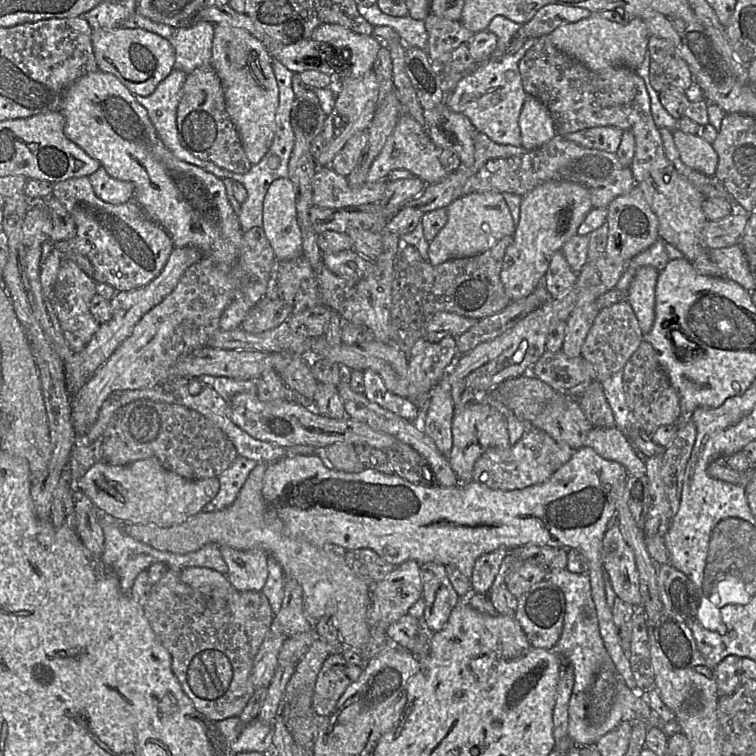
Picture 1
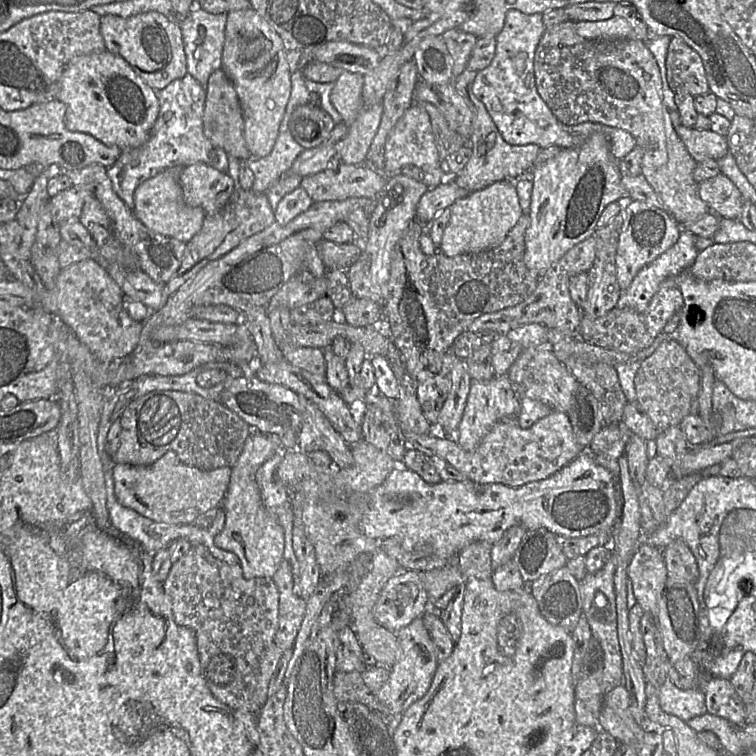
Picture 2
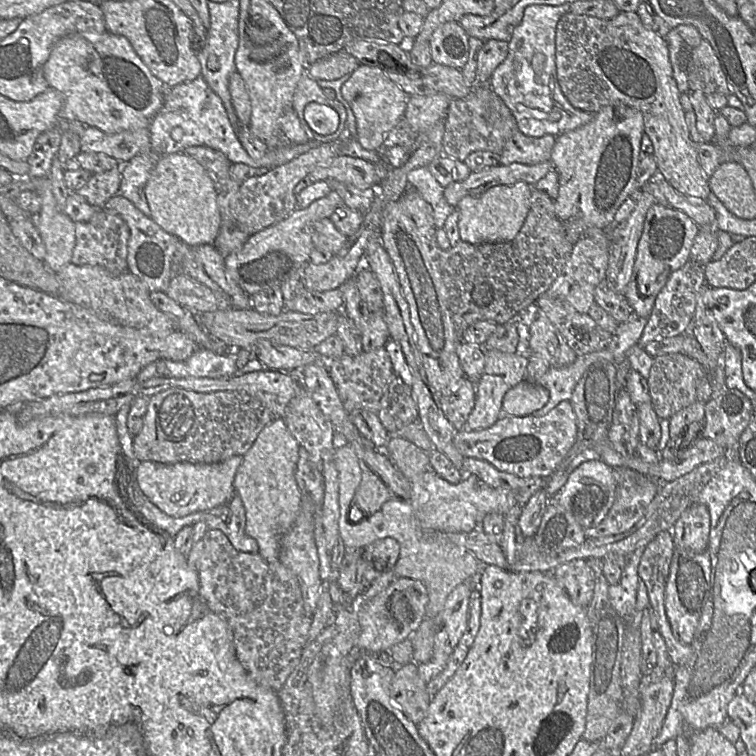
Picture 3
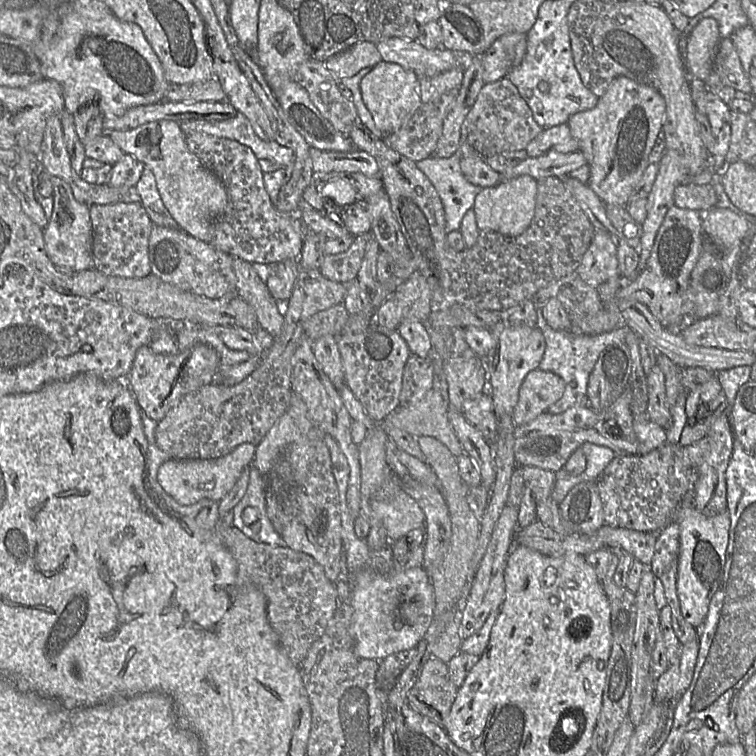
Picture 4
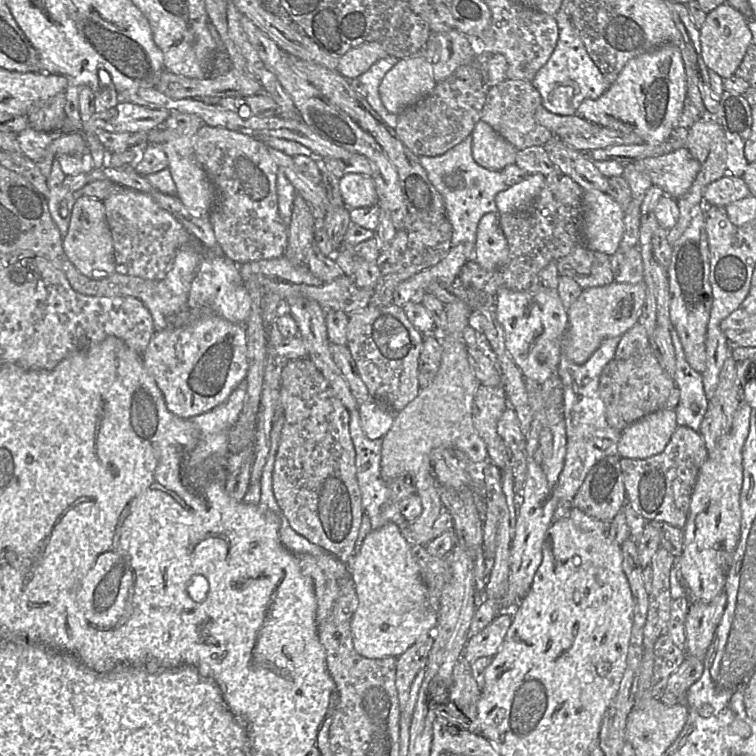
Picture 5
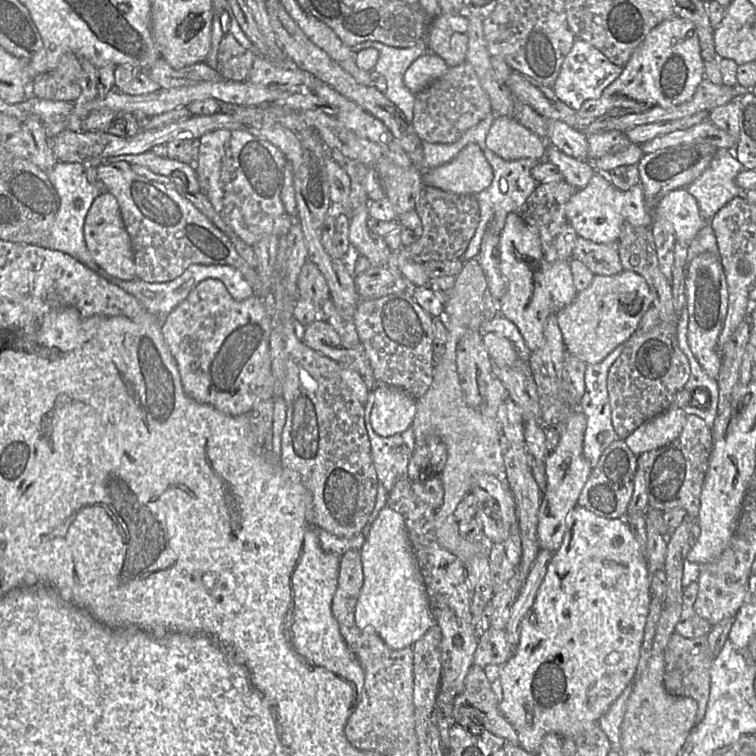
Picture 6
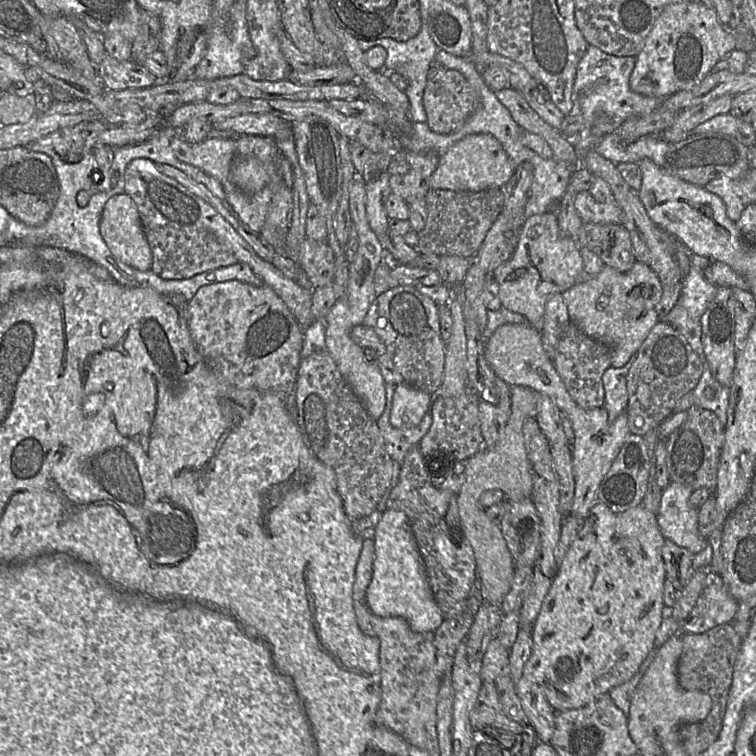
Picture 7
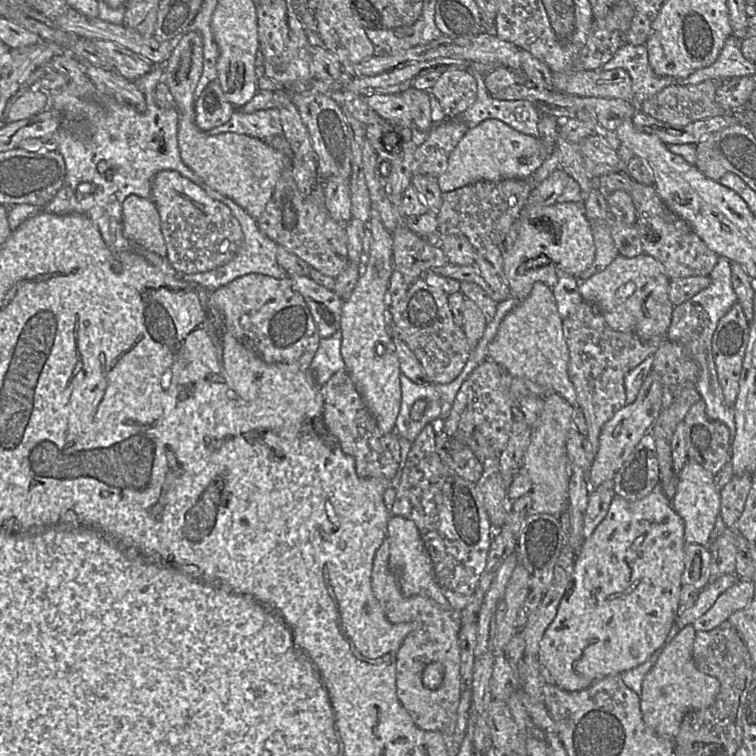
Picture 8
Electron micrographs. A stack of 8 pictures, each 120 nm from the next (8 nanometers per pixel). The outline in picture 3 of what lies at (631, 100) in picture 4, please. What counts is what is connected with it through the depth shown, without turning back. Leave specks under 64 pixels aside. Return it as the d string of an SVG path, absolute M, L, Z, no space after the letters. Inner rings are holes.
M609 105L587 124L557 137L550 162L558 174L555 214L565 227L565 235L577 243L590 227L607 229L616 211L637 188L637 174L644 135L641 111L625 105Z

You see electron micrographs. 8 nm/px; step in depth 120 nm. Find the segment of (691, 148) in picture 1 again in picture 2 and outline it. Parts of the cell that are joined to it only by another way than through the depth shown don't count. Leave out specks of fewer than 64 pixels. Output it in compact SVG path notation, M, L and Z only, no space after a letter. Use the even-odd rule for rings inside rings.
M679 122L676 132L696 163L709 158L719 160L728 151L726 137L711 130L696 130L688 128Z

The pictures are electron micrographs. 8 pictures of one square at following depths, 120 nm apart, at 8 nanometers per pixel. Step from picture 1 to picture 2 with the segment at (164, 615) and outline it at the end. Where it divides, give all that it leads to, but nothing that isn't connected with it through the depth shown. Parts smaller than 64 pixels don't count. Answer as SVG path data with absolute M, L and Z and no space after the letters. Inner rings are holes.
M203 544L192 548L171 568L163 584L172 603L177 625L189 628L196 637L202 682L221 703L258 714L268 700L268 687L283 655L274 643L278 629L279 591L273 578L245 579L240 564L229 565L212 555Z

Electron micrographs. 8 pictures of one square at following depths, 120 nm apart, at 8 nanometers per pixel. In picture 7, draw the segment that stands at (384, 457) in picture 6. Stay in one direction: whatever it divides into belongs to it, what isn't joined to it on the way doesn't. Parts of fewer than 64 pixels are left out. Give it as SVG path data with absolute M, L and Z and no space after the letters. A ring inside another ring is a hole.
M386 408L382 416L376 419L376 423L384 438L386 451L395 463L400 464L429 431L432 415L427 413L422 421L413 428L397 429L390 424L389 410Z

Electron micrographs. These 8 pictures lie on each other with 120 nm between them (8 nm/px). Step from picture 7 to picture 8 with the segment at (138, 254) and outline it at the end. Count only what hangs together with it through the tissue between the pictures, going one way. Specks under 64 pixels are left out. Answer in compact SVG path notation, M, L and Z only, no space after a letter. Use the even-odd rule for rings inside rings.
M131 195L122 204L123 236L144 253L166 256L160 217L155 204L147 198Z

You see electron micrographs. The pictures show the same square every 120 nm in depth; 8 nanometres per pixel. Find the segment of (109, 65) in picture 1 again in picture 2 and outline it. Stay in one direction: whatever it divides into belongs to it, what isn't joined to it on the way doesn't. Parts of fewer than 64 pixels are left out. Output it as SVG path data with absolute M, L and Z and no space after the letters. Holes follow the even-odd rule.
M156 11L130 17L100 16L100 33L105 49L121 56L134 72L155 91L183 78L187 71L182 32L176 19Z

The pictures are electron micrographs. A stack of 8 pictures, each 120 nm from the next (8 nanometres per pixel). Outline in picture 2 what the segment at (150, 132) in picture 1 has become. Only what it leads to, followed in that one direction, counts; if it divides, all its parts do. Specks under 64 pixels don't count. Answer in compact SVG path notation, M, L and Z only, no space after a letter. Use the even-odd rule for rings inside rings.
M107 50L73 59L59 80L56 99L66 106L65 125L68 130L89 134L100 142L117 146L121 150L141 146L148 139L159 112L156 91L121 56ZM204 163L182 167L179 181L186 203L201 207L206 215L218 213L237 188L227 172Z

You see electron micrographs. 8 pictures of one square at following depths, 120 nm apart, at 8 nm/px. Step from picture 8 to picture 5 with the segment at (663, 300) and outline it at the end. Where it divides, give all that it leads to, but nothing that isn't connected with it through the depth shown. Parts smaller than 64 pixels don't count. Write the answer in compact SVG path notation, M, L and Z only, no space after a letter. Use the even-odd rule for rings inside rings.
M618 283L582 290L567 311L567 327L561 338L561 352L576 364L585 363L607 338L620 337L638 321L645 302L644 283Z

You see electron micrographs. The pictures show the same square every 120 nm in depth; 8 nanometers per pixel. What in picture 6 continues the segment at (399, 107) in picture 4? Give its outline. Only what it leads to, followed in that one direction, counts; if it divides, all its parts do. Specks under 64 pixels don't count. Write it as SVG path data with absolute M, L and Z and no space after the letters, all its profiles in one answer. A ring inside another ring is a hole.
M426 53L415 60L404 74L405 86L415 95L441 78L448 70L445 61Z

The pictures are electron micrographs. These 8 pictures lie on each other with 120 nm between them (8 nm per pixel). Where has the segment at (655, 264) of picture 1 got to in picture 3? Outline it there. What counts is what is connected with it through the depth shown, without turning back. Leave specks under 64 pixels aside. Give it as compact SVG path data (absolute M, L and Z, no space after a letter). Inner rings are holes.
M702 227L691 248L690 261L706 265L719 259L733 244L733 238L729 233L716 227Z

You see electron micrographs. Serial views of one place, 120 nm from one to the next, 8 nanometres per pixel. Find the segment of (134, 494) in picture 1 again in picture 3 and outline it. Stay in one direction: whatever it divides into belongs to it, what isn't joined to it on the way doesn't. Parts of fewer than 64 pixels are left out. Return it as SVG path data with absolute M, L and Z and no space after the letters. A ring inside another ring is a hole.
M236 455L213 464L138 462L134 477L143 494L162 512L172 517L185 517L218 507L230 500L234 494L235 475L242 461L243 456Z

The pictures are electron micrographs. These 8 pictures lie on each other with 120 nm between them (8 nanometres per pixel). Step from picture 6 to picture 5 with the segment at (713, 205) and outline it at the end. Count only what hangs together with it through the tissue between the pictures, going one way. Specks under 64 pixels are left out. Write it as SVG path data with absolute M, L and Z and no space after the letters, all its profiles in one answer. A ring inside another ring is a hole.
M685 147L647 157L640 161L640 165L645 166L654 185L677 199L689 191L700 170L699 161L693 158Z

